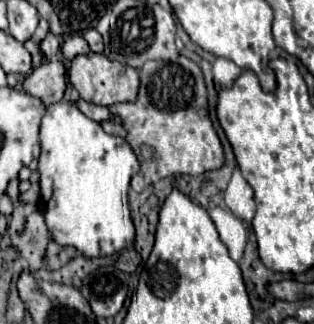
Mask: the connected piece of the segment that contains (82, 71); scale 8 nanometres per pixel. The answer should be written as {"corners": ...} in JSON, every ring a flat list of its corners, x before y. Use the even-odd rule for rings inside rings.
{"corners":[[100,53,76,57,70,65,68,79,84,101,94,103,94,105,104,105,104,107,110,107,110,105,122,103,122,101,136,101,136,93,140,87,140,77,138,77,136,69,132,69,130,65,124,65,124,63,118,63,118,61,110,61,108,57,104,57]]}

